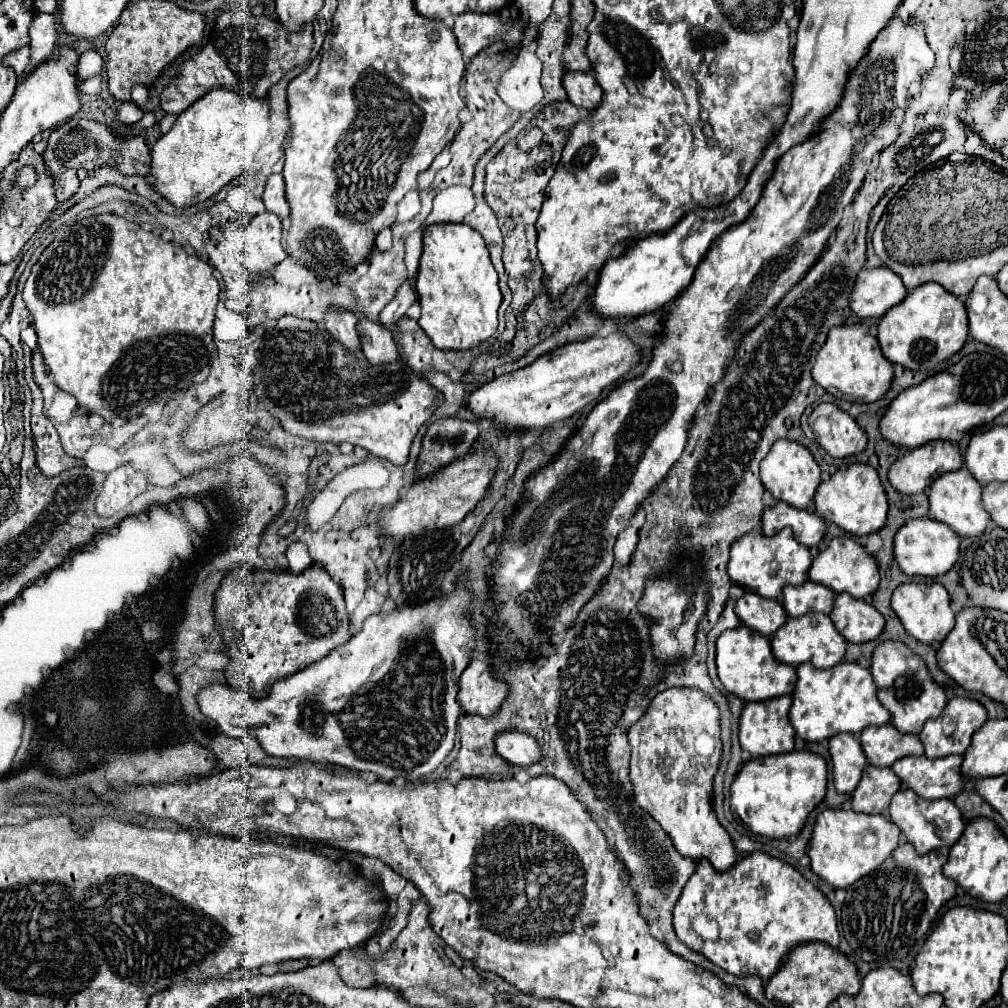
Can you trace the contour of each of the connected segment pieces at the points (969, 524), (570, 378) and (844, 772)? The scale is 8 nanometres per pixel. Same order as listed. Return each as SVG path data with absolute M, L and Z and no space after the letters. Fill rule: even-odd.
M966 468L942 474L934 480L934 484L930 486L930 516L948 524L962 538L980 536L992 522L990 514L982 506L982 486Z
M622 330L612 332L606 338L592 336L582 342L568 342L528 366L480 386L470 394L468 408L474 418L490 420L500 426L524 430L548 428L596 400L604 388L620 380L640 360L640 346L636 346Z
M836 734L830 738L830 756L834 764L834 784L838 792L850 794L858 786L866 768L866 756L854 734Z

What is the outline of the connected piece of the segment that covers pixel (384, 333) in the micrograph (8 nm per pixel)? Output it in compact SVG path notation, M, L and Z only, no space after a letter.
M360 320L358 322L358 336L360 336L360 348L366 356L366 360L374 366L396 362L400 358L398 346L392 338L392 332L384 328L376 320Z

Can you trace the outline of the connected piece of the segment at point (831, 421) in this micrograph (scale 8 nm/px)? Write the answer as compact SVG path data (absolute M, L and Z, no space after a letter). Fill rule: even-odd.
M818 404L810 414L810 428L832 458L846 458L866 450L866 432L836 404Z

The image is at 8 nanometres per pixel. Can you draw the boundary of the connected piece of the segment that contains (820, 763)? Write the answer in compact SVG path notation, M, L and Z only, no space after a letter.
M808 750L752 758L742 766L732 784L730 806L752 832L768 838L790 838L800 834L808 814L824 800L826 780L826 760Z

